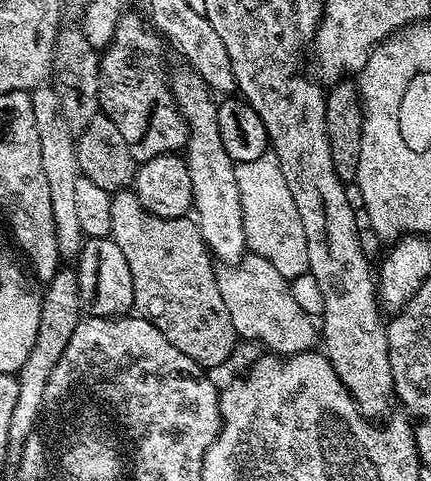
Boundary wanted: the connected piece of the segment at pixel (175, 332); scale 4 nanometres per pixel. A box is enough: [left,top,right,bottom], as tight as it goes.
[110,190,237,370]

